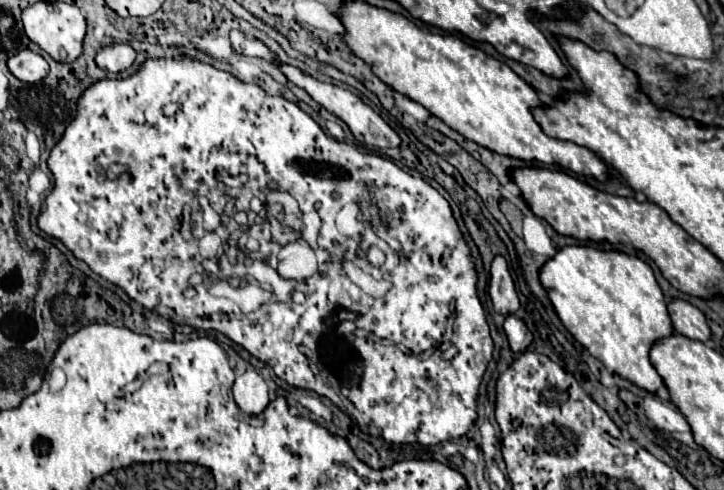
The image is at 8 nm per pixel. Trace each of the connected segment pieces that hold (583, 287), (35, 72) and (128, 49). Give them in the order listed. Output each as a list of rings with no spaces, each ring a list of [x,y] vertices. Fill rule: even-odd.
[[[565,246],[541,268],[539,278],[565,328],[591,356],[601,360],[611,374],[651,394],[665,386],[649,358],[649,350],[657,340],[669,338],[675,330],[665,296],[647,262],[623,252]]]
[[[21,50],[11,56],[7,60],[7,68],[15,78],[23,82],[39,82],[49,72],[49,64],[45,62],[45,58],[31,50]]]
[[[111,44],[105,46],[97,52],[95,60],[97,66],[111,72],[111,74],[119,74],[125,68],[129,68],[136,58],[135,50],[129,44]]]

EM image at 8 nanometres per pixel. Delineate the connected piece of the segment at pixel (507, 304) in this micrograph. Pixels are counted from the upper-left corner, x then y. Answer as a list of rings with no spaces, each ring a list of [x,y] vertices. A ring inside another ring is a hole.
[[[495,256],[491,264],[491,280],[489,280],[489,296],[493,308],[503,316],[513,314],[519,308],[519,296],[509,274],[507,260],[503,256]]]

